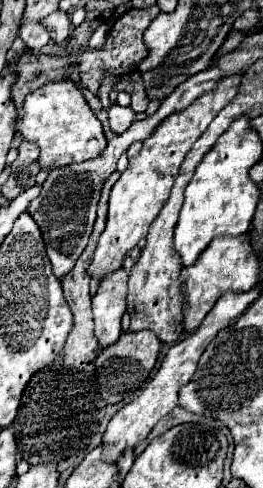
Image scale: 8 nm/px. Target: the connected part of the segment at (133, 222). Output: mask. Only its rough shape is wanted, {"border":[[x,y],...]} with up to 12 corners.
{"border":[[222,78],[144,140],[112,186],[88,276],[102,282],[146,238],[178,168],[236,96]]}

